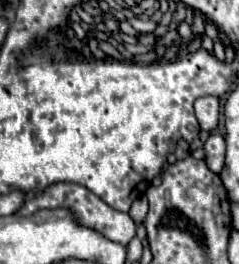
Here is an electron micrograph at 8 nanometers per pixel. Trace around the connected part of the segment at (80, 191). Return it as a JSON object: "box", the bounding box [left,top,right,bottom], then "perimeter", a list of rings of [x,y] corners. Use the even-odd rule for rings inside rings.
{"box":[19,182,137,246],"perimeter":[[[57,182],[57,184],[51,184],[49,188],[45,188],[41,194],[37,194],[35,198],[29,198],[23,208],[19,210],[21,216],[29,216],[33,212],[37,212],[39,208],[59,208],[59,206],[65,206],[65,208],[71,208],[77,216],[77,220],[89,228],[95,228],[99,230],[103,236],[107,236],[109,240],[115,240],[123,246],[127,246],[131,242],[131,238],[137,236],[135,232],[135,222],[131,220],[129,214],[125,212],[117,212],[113,210],[111,206],[107,206],[101,198],[97,198],[93,192],[89,192],[87,188],[79,186],[79,184],[71,184],[71,182]]]}

